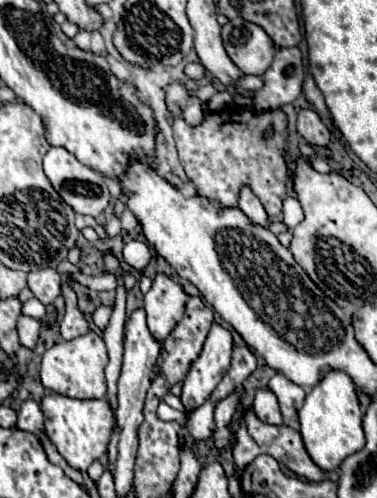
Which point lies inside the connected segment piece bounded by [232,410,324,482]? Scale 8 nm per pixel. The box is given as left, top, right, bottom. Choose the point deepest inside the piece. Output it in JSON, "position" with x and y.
{"position":[253,437]}

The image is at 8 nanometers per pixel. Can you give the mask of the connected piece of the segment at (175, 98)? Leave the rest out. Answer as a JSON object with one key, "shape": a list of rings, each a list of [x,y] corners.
{"shape":[[[172,84],[168,88],[168,104],[170,104],[170,112],[174,116],[182,116],[188,124],[200,124],[204,114],[206,114],[206,102],[198,100],[194,94],[186,94],[186,88],[184,84]]]}

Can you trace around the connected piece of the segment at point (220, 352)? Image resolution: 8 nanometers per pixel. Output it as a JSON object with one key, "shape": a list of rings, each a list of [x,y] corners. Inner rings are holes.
{"shape":[[[212,324],[198,360],[190,364],[186,380],[182,382],[180,400],[186,410],[196,410],[214,392],[230,368],[232,346],[232,334],[220,324]]]}

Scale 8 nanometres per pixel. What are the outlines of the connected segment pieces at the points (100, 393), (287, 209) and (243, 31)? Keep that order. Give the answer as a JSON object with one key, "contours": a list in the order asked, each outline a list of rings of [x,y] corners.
{"contours":[[[[88,330],[84,336],[78,336],[68,342],[66,340],[56,342],[50,350],[44,352],[42,364],[40,364],[40,380],[44,388],[70,398],[104,398],[106,364],[108,364],[108,354],[106,354],[104,340],[94,330]]],[[[288,197],[283,202],[284,223],[289,229],[293,229],[304,219],[303,210],[296,198]]],[[[244,18],[230,20],[222,26],[222,40],[228,56],[244,74],[262,76],[272,64],[276,44],[258,24]]]]}

